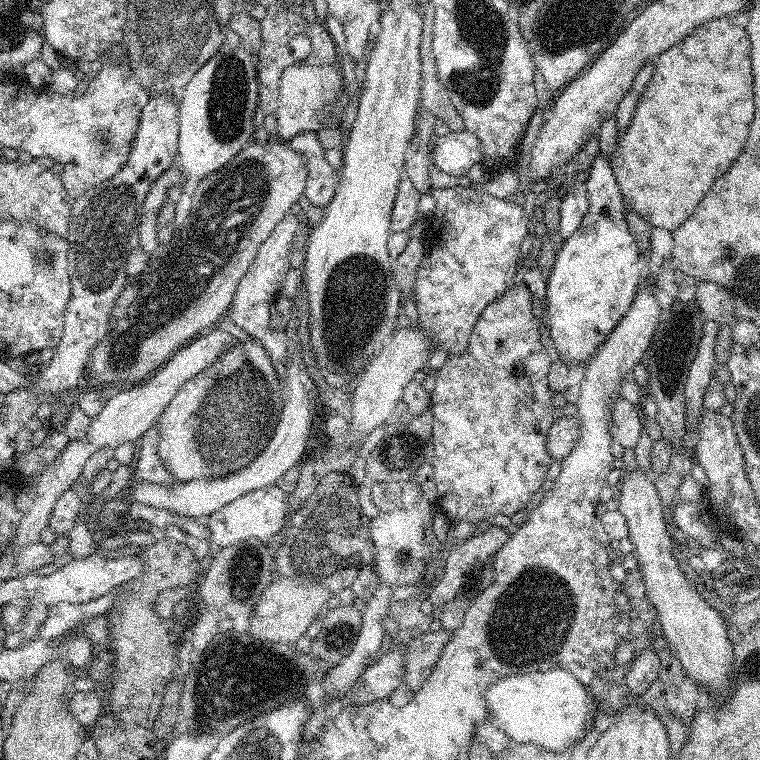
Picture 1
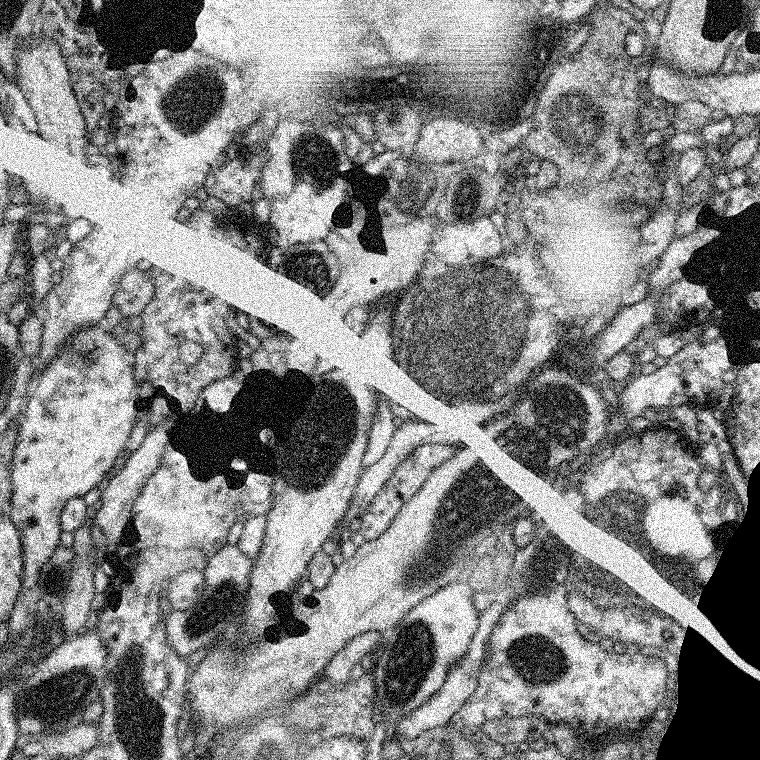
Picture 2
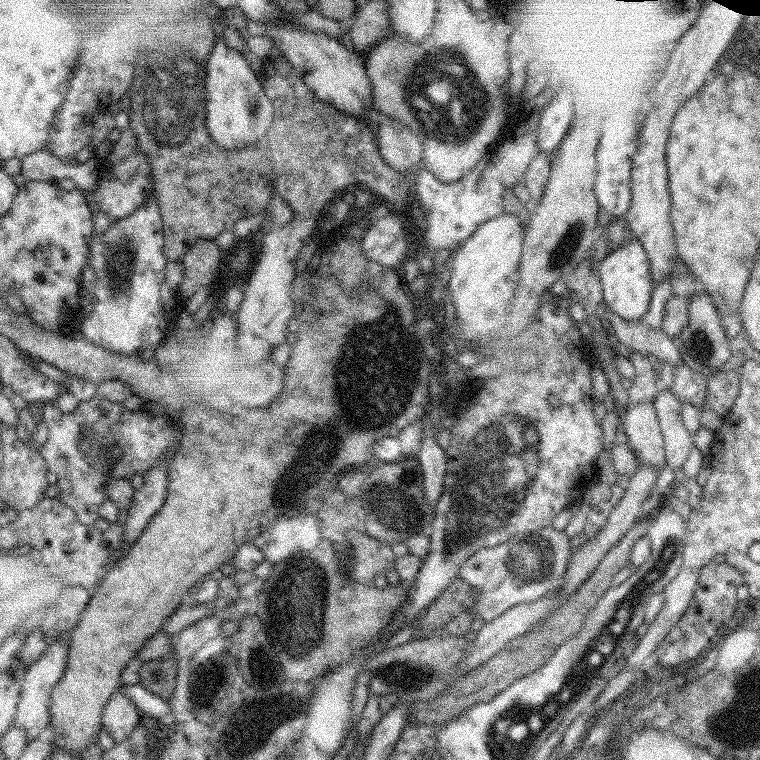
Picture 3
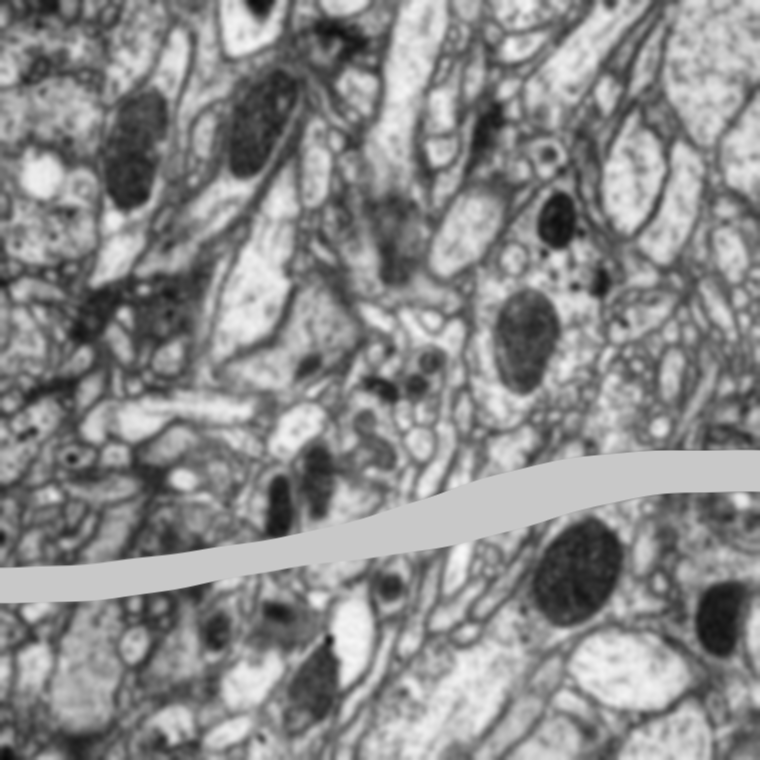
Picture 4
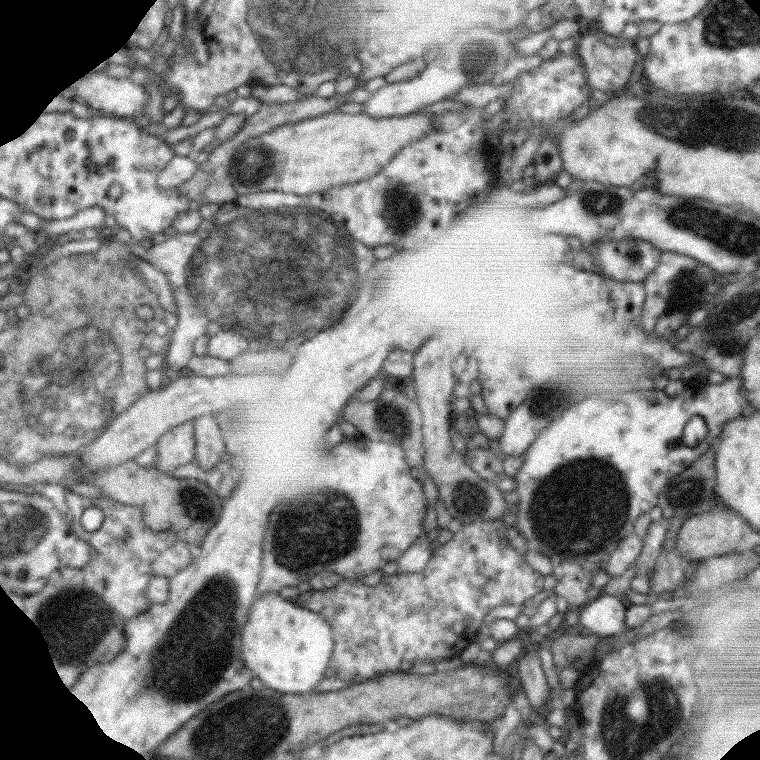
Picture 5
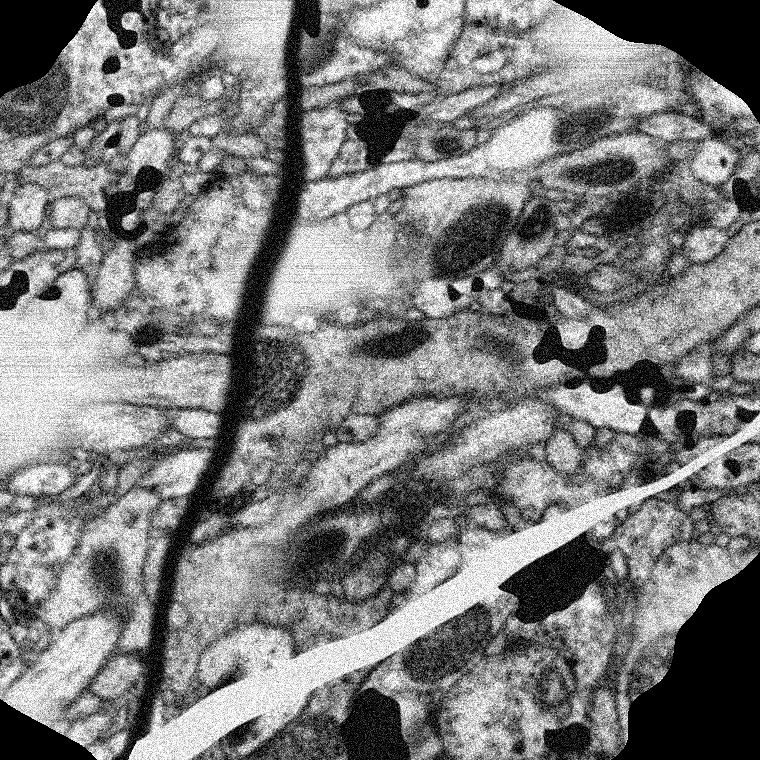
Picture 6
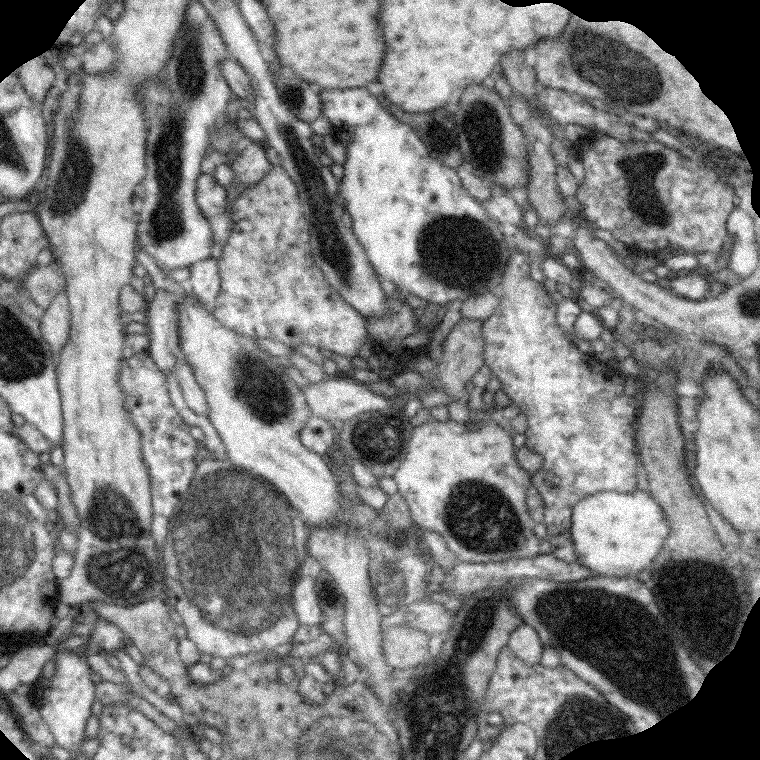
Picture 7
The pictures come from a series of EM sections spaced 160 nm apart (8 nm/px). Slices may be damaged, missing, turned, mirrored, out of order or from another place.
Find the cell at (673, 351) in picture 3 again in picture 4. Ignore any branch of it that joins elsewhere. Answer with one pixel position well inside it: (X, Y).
(714, 292)

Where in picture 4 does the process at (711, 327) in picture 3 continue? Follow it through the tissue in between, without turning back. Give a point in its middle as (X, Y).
(730, 255)

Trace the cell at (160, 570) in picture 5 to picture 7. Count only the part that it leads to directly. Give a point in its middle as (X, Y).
(525, 641)

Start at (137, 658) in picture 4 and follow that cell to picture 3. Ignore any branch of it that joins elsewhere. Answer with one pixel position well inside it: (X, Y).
(122, 717)

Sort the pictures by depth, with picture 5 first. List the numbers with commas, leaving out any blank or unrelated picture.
5, 7, 2, 1, 4, 6, 3

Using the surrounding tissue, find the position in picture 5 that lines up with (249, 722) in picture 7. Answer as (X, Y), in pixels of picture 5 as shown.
(117, 286)

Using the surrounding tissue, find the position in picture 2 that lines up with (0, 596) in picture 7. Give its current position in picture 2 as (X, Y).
(659, 487)

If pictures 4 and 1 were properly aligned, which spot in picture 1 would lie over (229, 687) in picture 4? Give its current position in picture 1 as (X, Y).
(186, 744)

